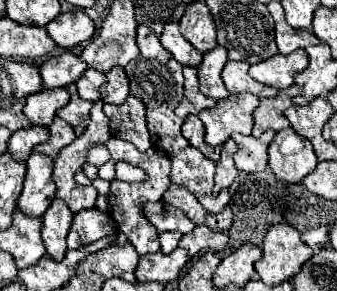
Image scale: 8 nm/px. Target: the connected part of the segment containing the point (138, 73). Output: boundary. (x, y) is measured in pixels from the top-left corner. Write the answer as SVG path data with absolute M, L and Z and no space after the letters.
M139 25L137 45L141 49L139 57L133 59L125 67L125 73L129 75L129 81L131 81L131 95L137 95L147 107L147 127L151 133L153 147L157 147L159 151L165 151L165 153L177 151L177 143L187 145L187 139L181 135L183 119L173 113L183 97L183 75L181 75L183 65L177 63L171 57L171 53L163 49L163 45L159 43L159 37L153 33L151 27Z

